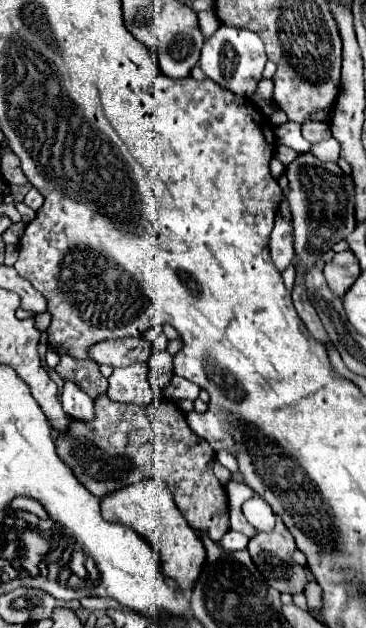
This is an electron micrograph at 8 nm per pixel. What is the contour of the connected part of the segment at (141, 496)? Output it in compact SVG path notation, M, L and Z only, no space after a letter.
M143 479L141 483L113 491L113 495L105 495L105 499L101 499L101 515L109 521L121 521L143 535L149 543L153 543L165 575L175 579L183 591L193 587L193 579L197 579L205 561L205 549L199 533L187 525L173 503L173 493L163 479Z

